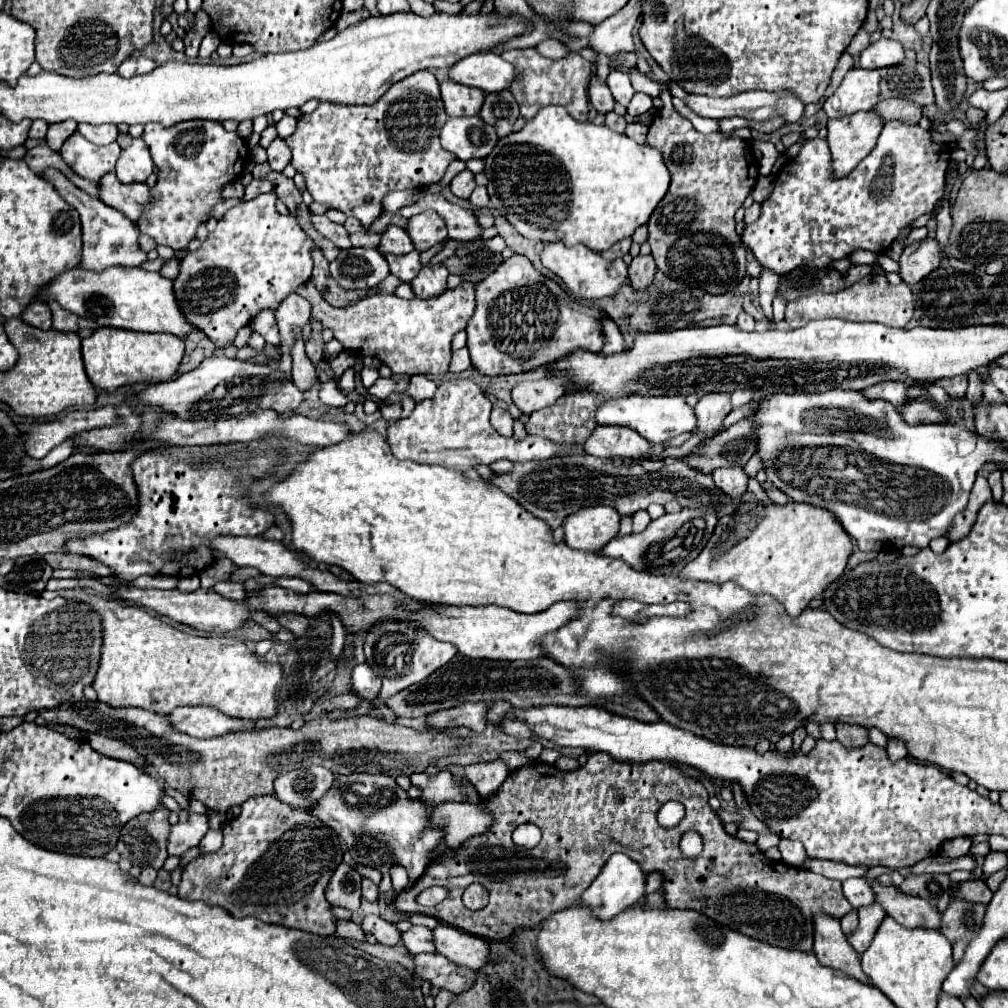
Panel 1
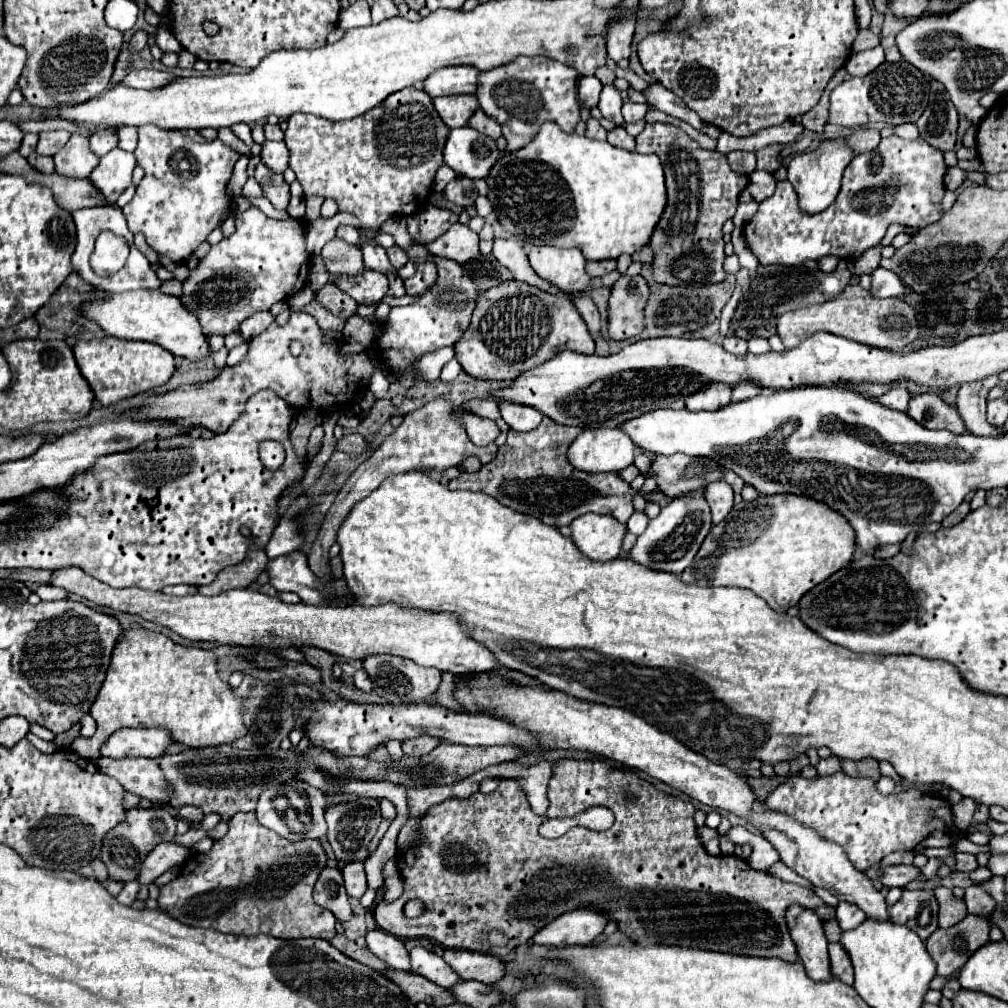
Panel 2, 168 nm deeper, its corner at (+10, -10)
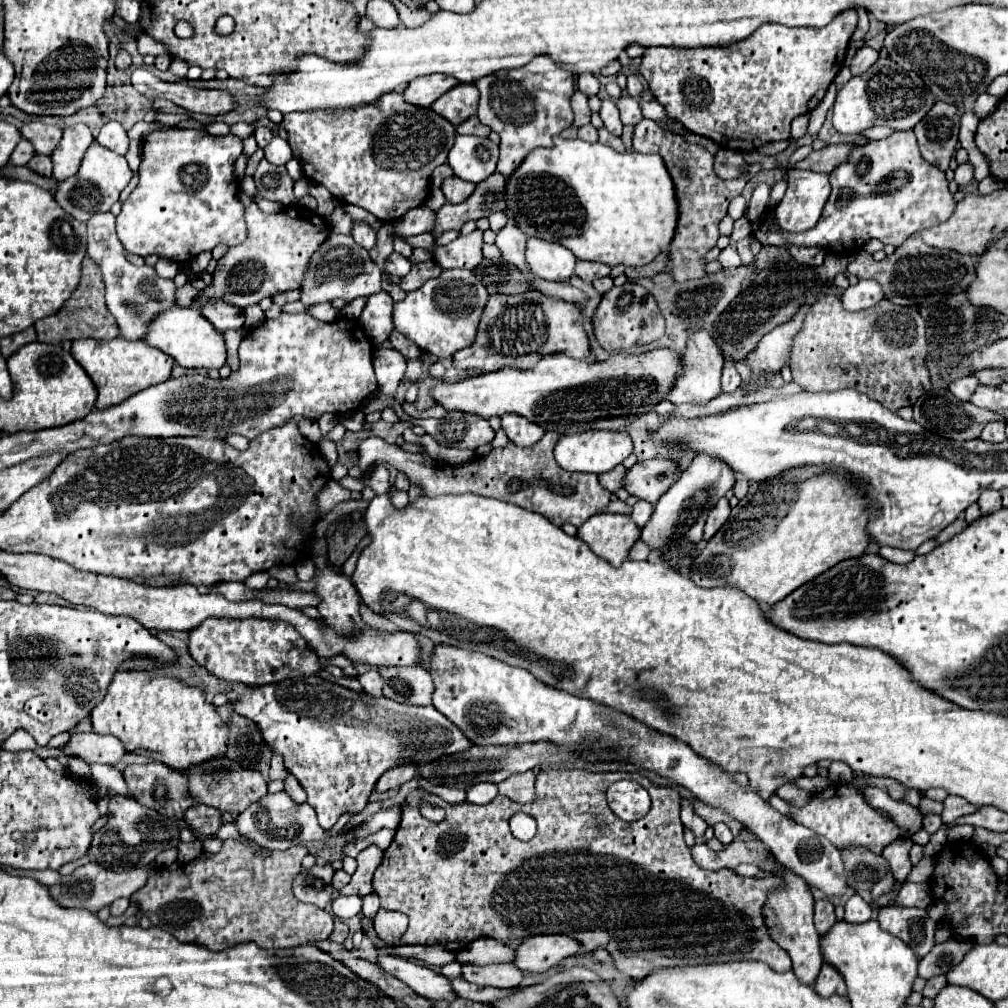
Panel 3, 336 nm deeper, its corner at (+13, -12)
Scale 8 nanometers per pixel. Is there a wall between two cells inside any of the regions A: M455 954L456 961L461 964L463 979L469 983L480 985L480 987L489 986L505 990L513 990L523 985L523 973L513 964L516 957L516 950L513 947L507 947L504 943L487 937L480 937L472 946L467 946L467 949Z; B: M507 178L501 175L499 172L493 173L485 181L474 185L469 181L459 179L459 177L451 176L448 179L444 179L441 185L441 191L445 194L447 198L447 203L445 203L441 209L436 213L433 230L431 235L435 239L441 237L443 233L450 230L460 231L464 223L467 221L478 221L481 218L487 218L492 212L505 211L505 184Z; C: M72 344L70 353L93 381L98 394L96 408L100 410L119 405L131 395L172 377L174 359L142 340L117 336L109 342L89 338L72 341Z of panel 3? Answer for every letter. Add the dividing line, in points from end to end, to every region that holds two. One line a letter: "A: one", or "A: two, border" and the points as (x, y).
A: two, border (512, 963), (474, 964), (472, 962), (463, 962), (461, 964)
B: two, border (477, 185), (465, 200), (455, 203), (447, 202)
C: one

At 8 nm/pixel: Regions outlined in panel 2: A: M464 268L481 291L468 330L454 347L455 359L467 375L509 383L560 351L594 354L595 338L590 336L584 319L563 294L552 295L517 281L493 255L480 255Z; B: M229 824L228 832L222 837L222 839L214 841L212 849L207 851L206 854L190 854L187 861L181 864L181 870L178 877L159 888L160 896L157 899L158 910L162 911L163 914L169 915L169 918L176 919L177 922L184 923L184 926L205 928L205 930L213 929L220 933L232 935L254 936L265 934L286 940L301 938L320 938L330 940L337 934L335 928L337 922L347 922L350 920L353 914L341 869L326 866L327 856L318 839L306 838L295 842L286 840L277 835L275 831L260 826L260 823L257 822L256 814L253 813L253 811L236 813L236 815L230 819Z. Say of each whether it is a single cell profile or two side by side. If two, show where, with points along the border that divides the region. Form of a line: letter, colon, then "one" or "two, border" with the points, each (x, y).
A: two, border (513, 279), (511, 278), (498, 286), (481, 292)
B: two, border (325, 865), (319, 871), (312, 887), (312, 897), (317, 904), (327, 908), (337, 921)

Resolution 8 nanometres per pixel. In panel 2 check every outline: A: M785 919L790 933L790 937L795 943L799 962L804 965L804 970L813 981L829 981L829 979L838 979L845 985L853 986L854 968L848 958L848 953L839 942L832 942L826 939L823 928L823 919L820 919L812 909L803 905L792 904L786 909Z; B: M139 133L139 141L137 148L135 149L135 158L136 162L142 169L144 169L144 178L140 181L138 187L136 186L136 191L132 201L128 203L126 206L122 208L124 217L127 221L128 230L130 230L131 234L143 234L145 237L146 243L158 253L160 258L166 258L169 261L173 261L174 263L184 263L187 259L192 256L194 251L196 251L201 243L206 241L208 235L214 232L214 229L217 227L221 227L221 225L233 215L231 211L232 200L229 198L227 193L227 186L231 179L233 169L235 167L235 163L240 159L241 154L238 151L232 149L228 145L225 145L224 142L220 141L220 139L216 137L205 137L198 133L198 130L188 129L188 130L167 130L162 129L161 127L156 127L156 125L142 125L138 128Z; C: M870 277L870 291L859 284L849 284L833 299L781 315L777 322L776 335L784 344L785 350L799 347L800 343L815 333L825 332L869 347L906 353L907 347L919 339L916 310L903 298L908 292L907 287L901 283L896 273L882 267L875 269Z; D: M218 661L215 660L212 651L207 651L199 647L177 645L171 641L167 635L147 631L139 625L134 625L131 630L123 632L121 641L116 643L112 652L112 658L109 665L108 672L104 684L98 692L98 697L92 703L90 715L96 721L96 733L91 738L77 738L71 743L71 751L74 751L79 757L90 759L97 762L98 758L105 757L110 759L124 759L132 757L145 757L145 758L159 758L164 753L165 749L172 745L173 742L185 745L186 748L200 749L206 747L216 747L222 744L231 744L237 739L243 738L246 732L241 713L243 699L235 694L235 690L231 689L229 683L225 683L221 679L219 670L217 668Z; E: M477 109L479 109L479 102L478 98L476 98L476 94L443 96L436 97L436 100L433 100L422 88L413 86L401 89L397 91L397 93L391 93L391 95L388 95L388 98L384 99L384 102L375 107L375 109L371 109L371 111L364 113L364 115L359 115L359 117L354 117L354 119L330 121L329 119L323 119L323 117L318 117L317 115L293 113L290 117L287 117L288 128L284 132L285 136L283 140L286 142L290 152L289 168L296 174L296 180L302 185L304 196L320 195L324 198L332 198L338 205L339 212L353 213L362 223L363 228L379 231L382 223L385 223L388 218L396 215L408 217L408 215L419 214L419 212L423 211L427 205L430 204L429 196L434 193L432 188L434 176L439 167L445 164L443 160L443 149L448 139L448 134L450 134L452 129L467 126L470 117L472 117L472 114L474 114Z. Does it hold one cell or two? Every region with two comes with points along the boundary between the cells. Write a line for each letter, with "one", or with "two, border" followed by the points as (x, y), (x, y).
A: two, border (829, 943), (829, 970), (833, 977)
B: one
C: two, border (869, 291), (873, 297), (878, 299), (902, 296)
D: two, border (173, 741), (170, 734), (161, 727), (122, 727), (116, 730), (99, 747), (101, 755)
E: two, border (433, 100), (432, 103), (436, 112), (450, 130)

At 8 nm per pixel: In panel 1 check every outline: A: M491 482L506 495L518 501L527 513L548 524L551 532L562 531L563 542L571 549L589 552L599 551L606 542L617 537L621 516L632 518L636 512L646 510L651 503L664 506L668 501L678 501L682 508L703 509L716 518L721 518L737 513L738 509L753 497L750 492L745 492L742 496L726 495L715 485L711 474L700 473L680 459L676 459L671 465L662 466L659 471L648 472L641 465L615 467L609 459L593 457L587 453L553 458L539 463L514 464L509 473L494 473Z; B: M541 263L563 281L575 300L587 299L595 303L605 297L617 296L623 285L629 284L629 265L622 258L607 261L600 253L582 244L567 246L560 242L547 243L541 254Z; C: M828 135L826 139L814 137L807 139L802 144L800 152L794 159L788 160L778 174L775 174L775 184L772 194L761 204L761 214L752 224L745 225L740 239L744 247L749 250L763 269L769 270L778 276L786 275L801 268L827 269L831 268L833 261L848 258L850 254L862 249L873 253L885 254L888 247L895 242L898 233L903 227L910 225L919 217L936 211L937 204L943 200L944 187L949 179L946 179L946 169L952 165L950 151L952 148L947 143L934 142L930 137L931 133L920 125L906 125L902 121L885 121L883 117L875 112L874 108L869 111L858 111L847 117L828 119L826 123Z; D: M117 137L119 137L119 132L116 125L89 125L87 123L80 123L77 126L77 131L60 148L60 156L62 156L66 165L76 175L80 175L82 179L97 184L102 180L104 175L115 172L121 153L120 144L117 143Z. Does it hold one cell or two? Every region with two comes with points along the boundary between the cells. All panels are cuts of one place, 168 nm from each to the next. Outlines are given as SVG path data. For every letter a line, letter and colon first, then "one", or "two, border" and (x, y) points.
A: two, border (621, 515), (612, 507), (606, 505), (586, 506), (567, 515), (561, 522), (560, 530)
B: one
C: two, border (887, 122), (869, 152), (843, 176), (836, 176), (833, 172), (826, 138)
D: two, border (77, 129), (85, 138), (96, 144), (116, 141)

